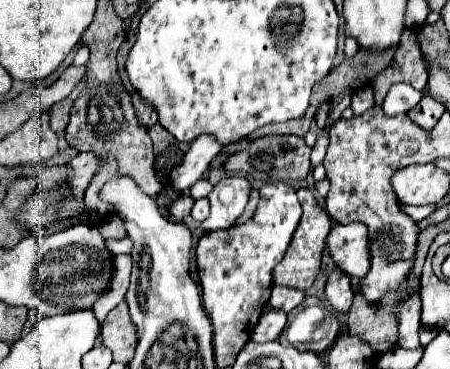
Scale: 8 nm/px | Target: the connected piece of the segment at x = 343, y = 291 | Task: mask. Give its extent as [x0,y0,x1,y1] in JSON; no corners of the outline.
[326,268,354,312]

